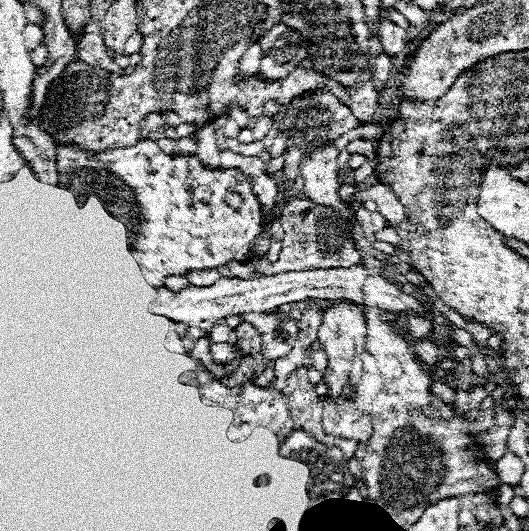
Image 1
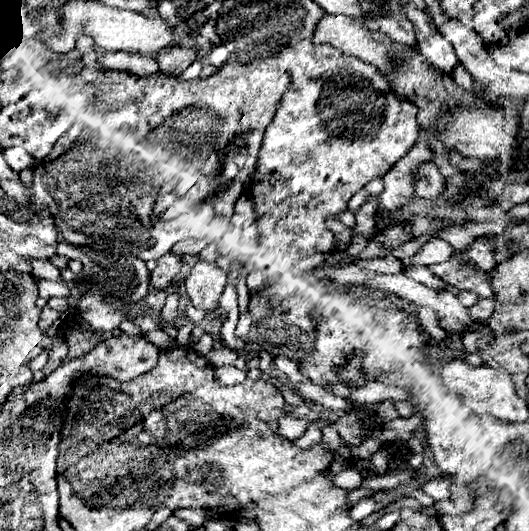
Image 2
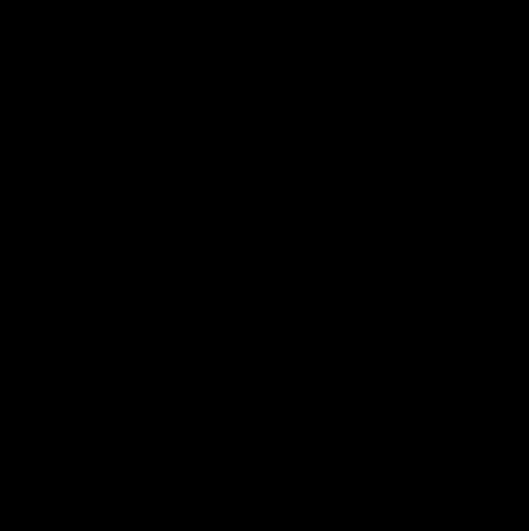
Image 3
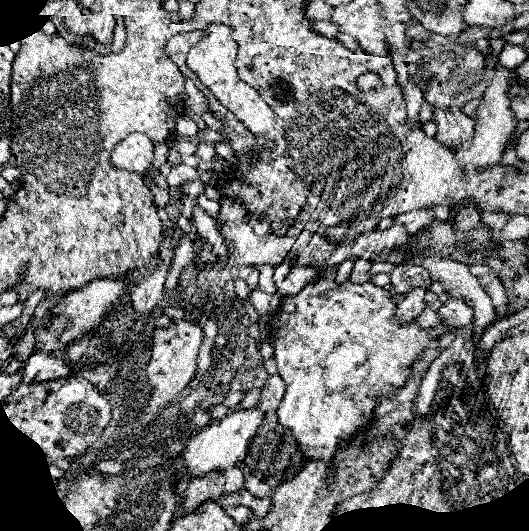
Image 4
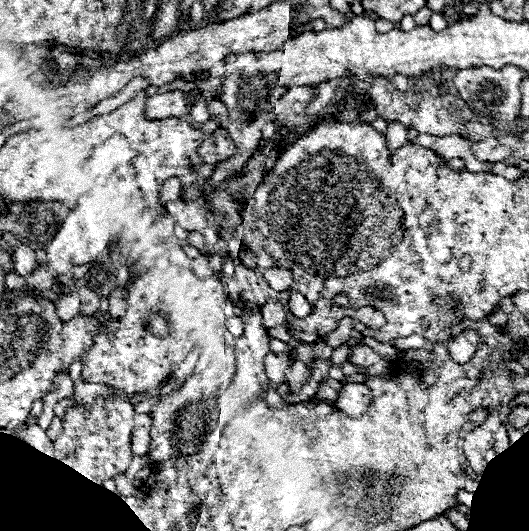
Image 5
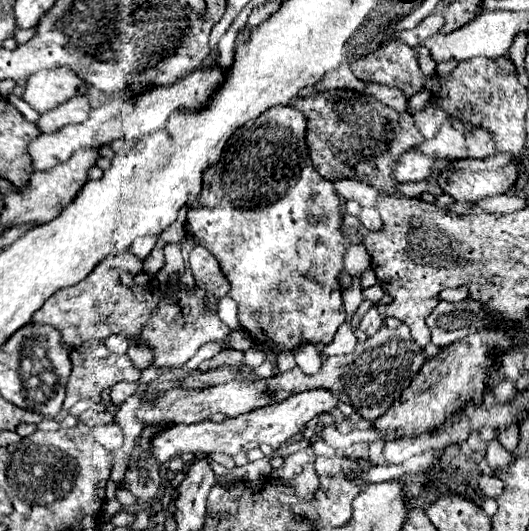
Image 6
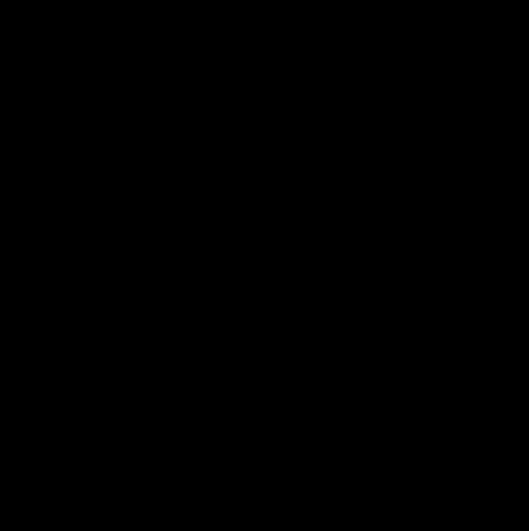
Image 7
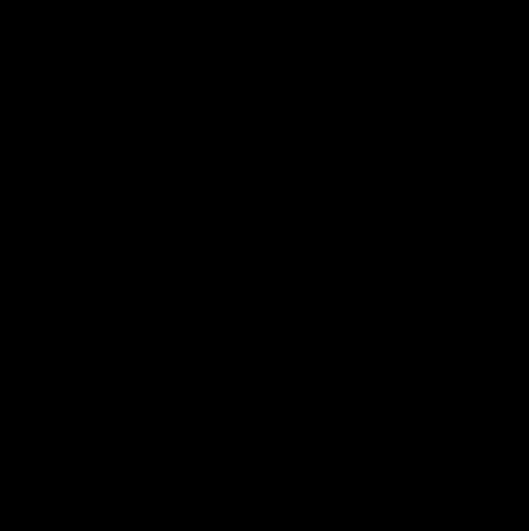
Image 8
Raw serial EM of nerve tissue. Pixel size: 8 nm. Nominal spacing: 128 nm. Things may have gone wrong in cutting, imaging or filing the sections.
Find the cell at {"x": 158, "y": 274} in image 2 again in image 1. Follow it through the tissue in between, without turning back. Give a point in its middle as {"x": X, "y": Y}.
{"x": 201, "y": 6}

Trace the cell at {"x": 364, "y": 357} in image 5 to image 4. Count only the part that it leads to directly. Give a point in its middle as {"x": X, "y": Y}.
{"x": 186, "y": 125}

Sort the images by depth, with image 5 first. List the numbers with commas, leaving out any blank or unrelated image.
5, 4, 2, 1, 6

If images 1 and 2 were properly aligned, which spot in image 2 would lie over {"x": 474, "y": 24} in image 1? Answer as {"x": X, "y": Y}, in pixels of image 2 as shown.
{"x": 57, "y": 396}

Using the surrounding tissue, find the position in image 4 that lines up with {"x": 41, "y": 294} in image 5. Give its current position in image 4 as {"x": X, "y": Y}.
{"x": 204, "y": 460}

